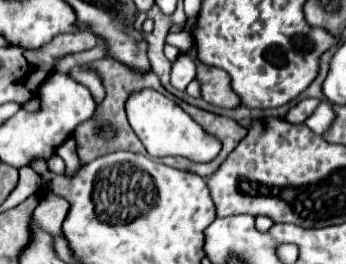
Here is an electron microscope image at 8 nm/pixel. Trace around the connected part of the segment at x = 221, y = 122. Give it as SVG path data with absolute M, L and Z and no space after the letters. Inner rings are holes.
M187 104L185 110L187 110L193 118L199 118L199 126L201 126L203 130L207 130L209 134L215 134L215 136L221 140L221 144L223 144L223 150L219 152L219 156L217 156L215 160L211 160L211 162L205 164L205 176L209 176L211 172L215 172L215 170L221 166L221 162L227 158L227 154L235 150L235 146L241 142L241 138L247 134L247 130L245 130L243 126L239 126L239 124L237 124L235 120L231 120L231 118L215 116L215 114L211 114L211 112L199 110L199 108L189 106L189 104Z

